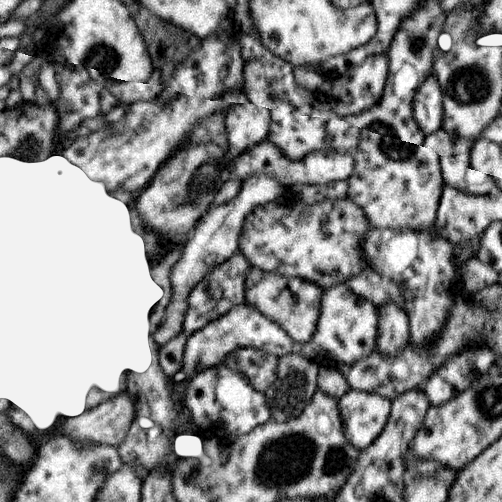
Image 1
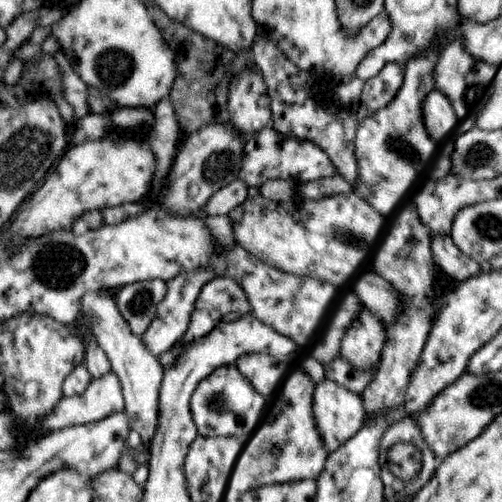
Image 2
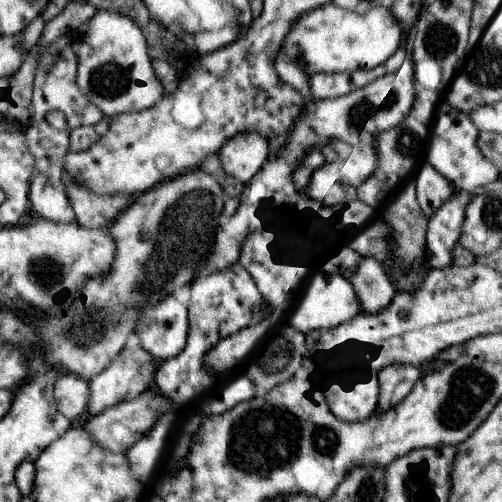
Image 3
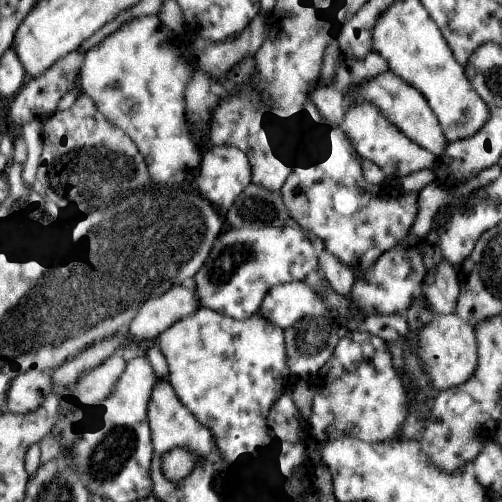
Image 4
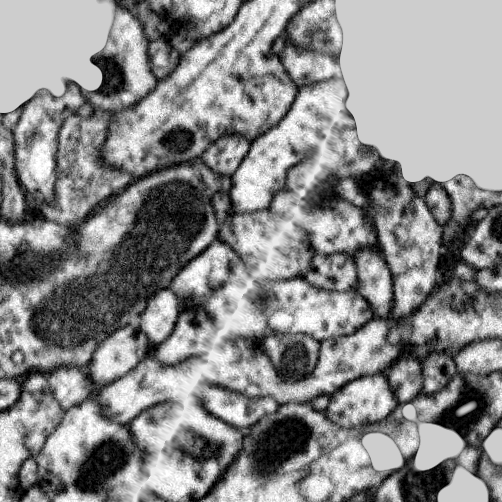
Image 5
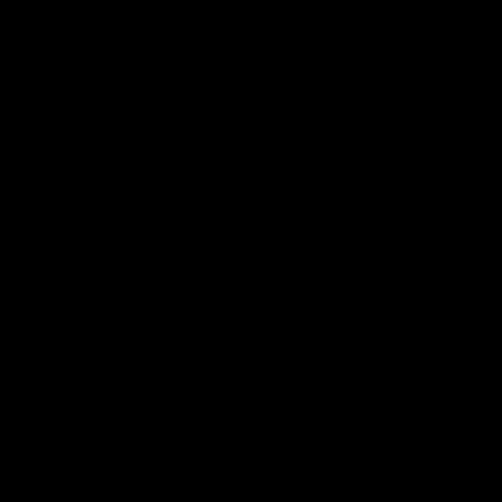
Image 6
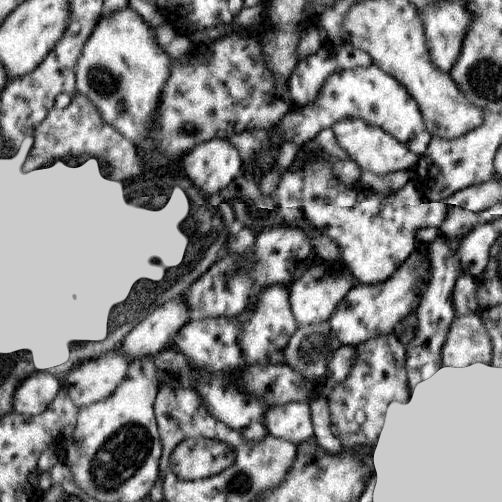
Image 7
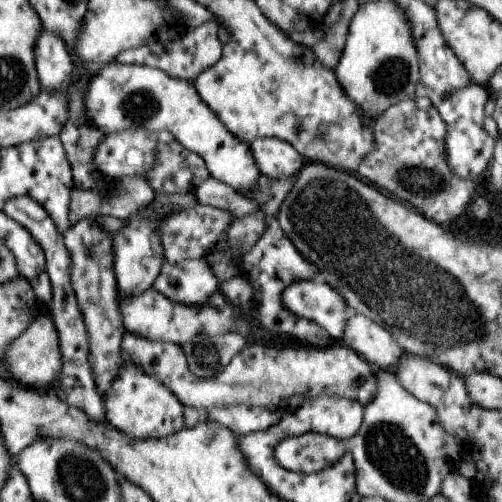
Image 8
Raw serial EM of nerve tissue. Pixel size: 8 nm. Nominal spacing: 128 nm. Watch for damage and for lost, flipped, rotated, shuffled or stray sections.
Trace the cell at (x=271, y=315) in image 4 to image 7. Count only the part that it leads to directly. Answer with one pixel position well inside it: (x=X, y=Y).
(x=312, y=297)

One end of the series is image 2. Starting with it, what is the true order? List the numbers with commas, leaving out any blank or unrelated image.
2, 1, 3, 5, 8, 7, 4

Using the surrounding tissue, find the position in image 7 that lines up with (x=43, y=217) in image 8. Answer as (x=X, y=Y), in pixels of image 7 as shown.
(x=470, y=218)

